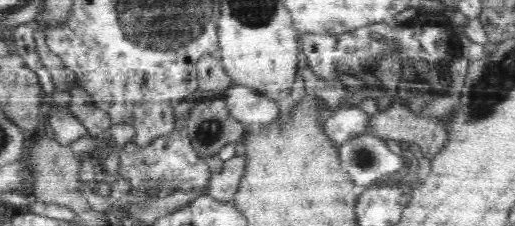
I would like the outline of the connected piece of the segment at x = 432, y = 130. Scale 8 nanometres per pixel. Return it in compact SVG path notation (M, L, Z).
M394 100L390 107L382 108L378 113L371 116L367 132L369 134L386 140L392 144L397 141L406 141L419 145L421 156L431 161L445 145L448 138L448 122L446 119L434 119L431 117L420 117L411 112L401 101Z

